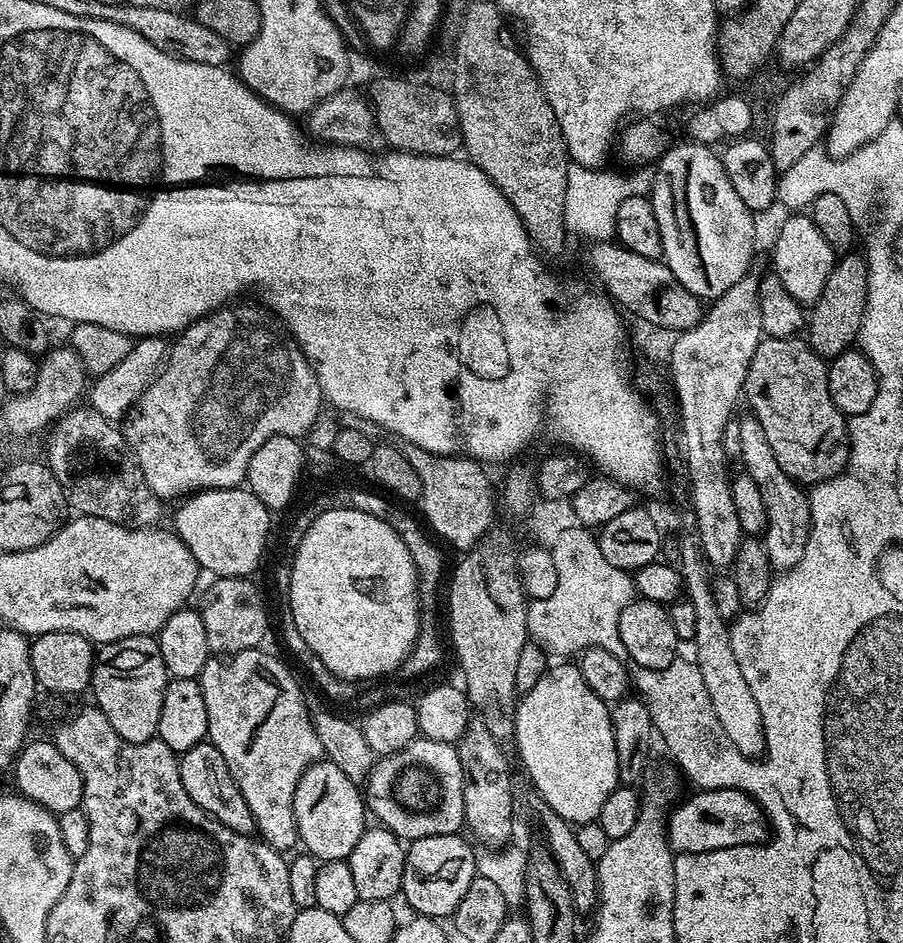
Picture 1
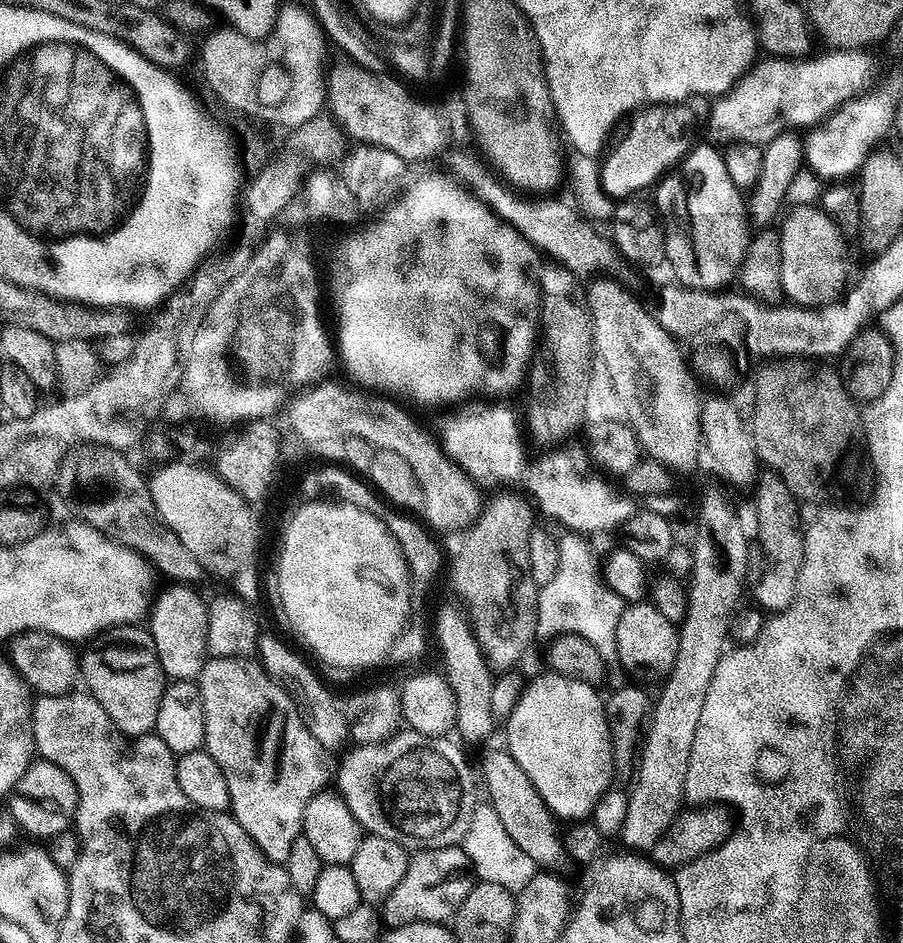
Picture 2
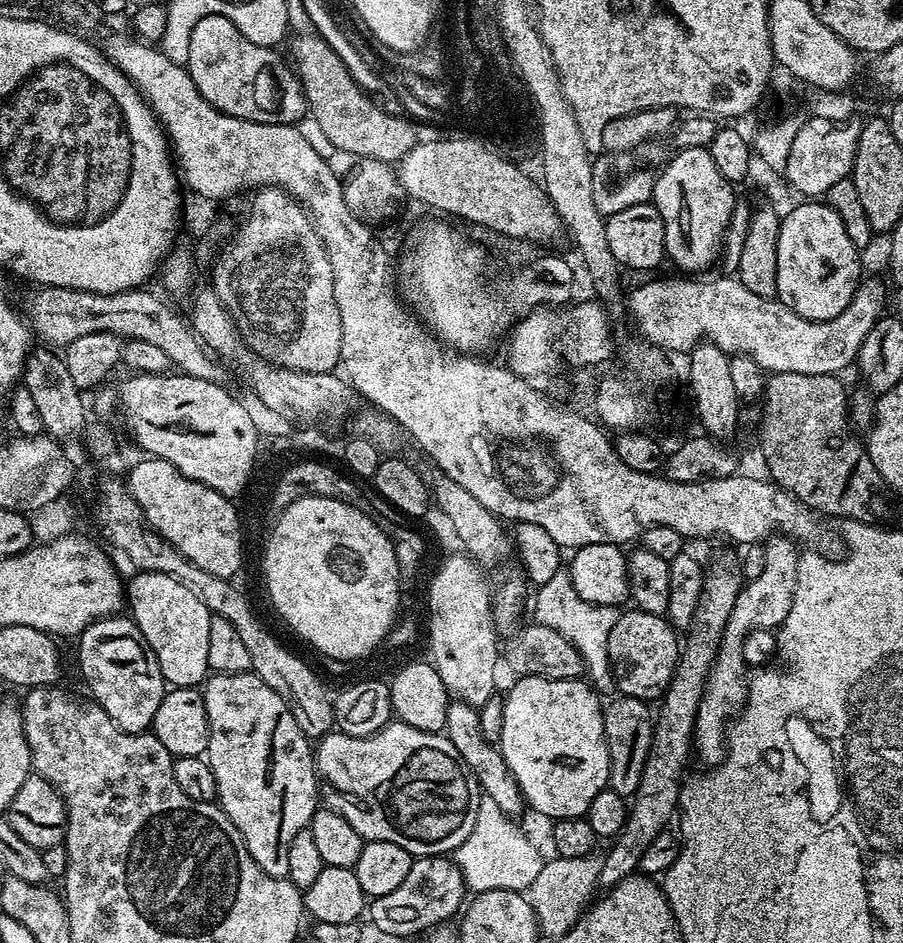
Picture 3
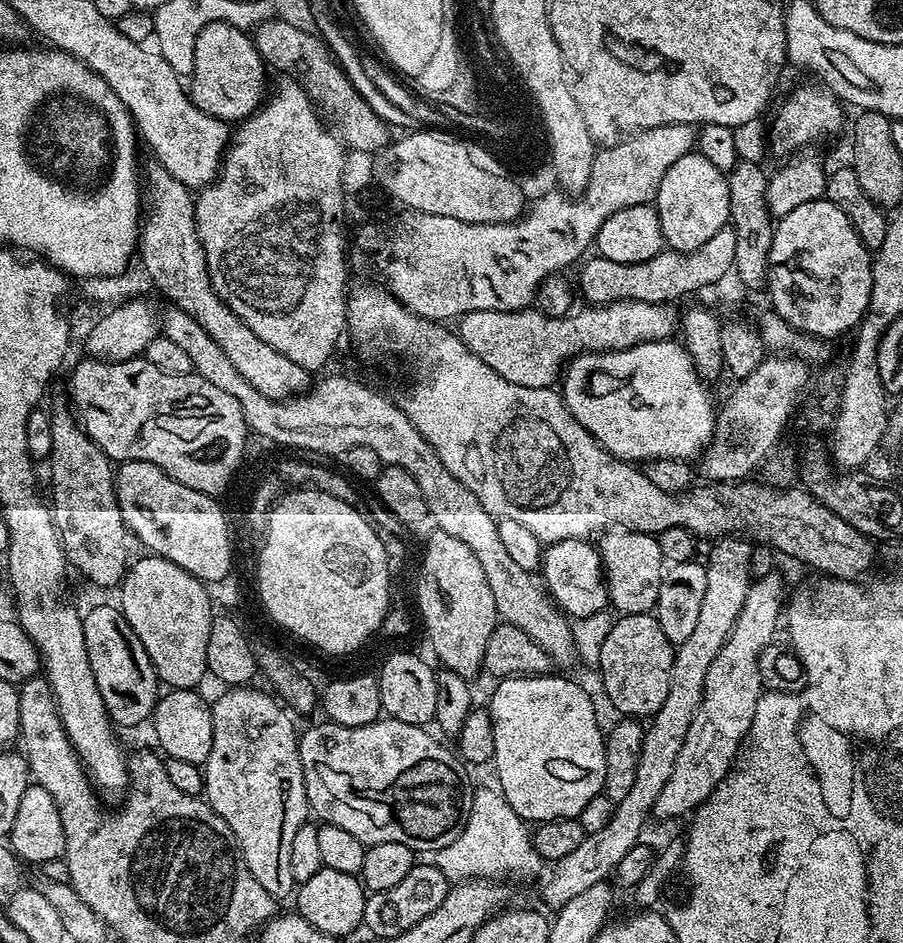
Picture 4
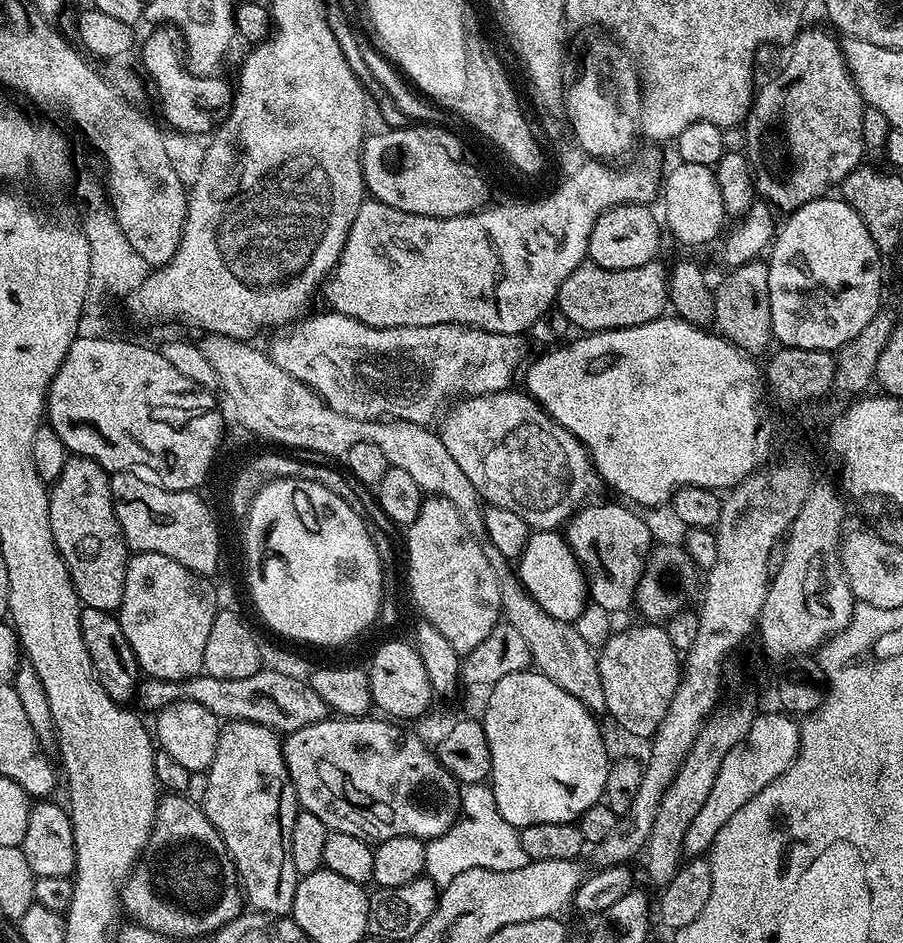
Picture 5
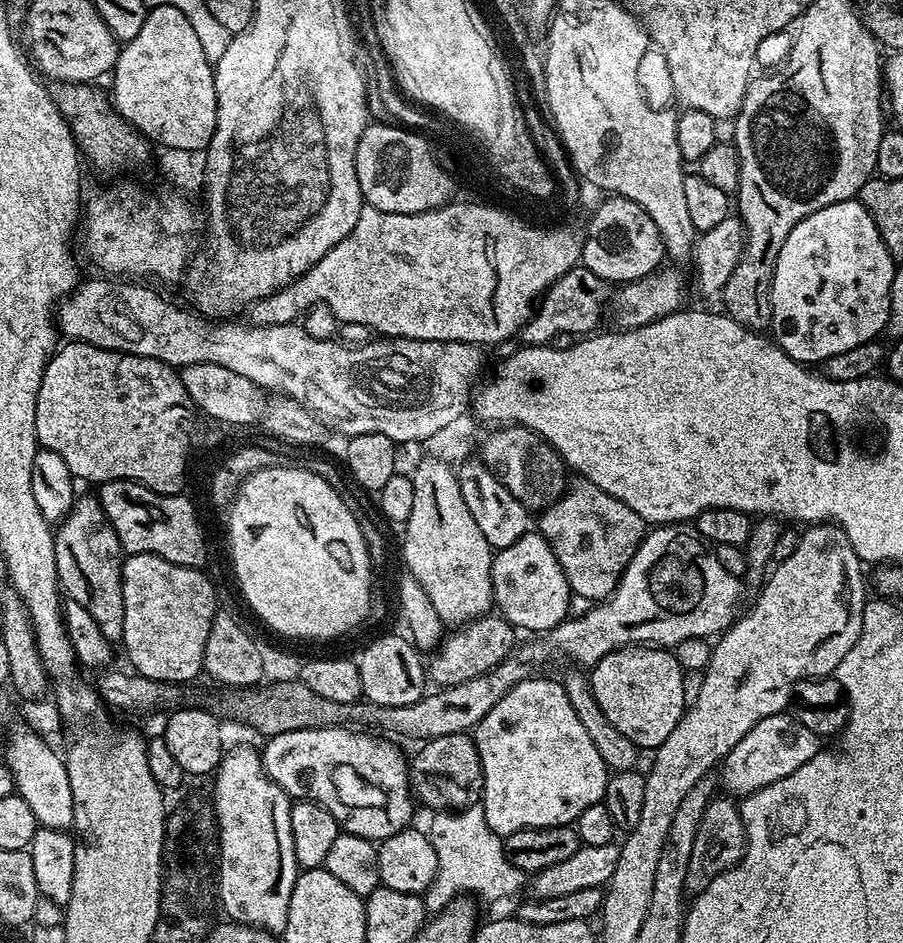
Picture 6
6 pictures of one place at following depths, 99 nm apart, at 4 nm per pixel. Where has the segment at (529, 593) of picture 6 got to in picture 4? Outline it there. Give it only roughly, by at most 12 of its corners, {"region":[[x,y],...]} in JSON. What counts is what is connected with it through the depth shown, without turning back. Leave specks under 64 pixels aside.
{"region":[[595,543],[547,545],[547,593],[569,617],[609,607]]}

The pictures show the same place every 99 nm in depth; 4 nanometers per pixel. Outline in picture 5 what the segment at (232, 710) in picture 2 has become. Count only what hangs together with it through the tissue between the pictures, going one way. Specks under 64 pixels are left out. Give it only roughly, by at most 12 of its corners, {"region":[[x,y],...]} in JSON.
{"region":[[227,721],[202,807],[247,907],[289,915],[298,801],[281,737]]}

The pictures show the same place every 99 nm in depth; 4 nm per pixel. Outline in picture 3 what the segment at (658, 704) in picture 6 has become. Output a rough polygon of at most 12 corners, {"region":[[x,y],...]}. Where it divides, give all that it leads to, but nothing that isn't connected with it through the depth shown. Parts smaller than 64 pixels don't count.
{"region":[[619,613],[609,638],[615,691],[668,689],[682,651],[664,616]]}

